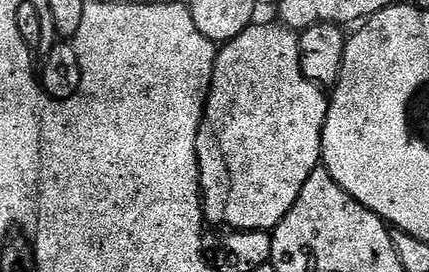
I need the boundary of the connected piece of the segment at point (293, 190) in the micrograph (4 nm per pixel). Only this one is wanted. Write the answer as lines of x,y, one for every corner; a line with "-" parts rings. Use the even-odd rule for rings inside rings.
255,23
249,25
236,39
225,42
218,49
218,58
214,64
214,74
210,84
210,94
206,100
206,110
200,123
200,135
196,135
196,155
198,156
198,166
200,167
200,187
202,188
202,211
207,222
210,221
214,227
225,227
226,229
264,229
273,231
288,215
292,203
300,195
300,187
308,180
308,175
312,175
314,169
319,168
322,160
322,132
324,123
328,115
328,93
325,88
316,83
312,83
304,75
300,67
300,47
298,46
298,33
293,29
287,29
281,23
275,25
261,25

